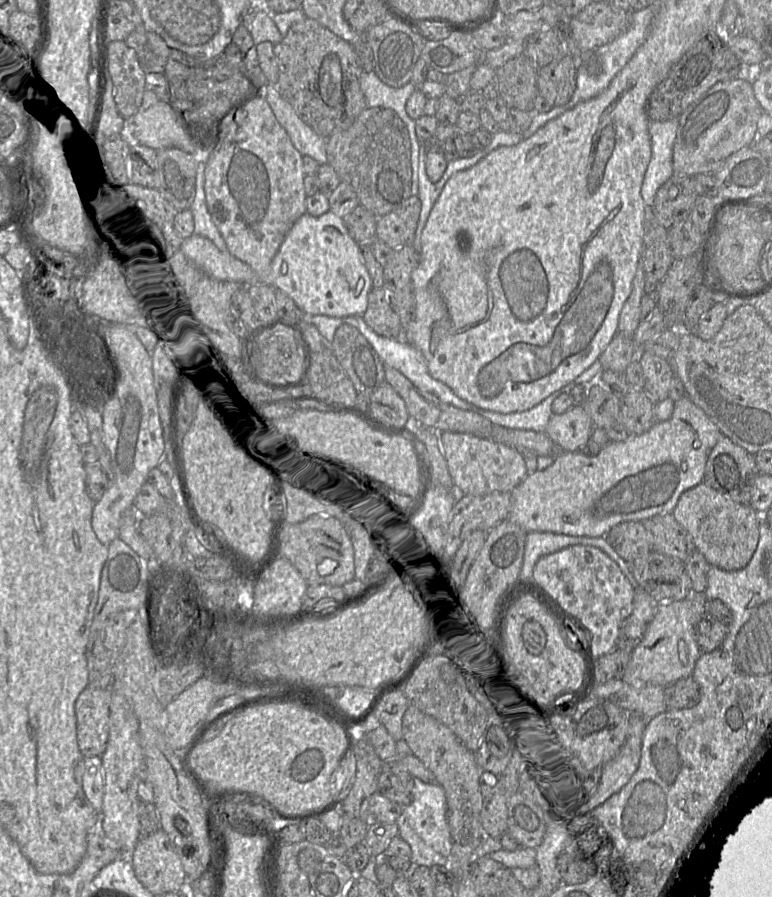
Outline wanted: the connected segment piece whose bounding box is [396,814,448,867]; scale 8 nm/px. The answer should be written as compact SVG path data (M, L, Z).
M401 814L400 820L396 822L399 829L399 837L403 839L411 848L410 861L416 866L432 867L433 865L448 865L447 857L434 851L429 847L403 820Z

